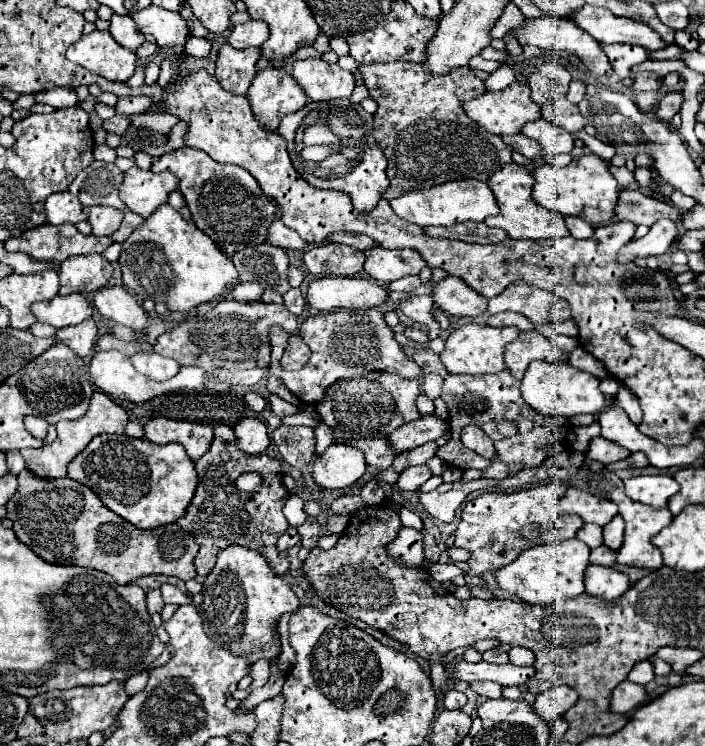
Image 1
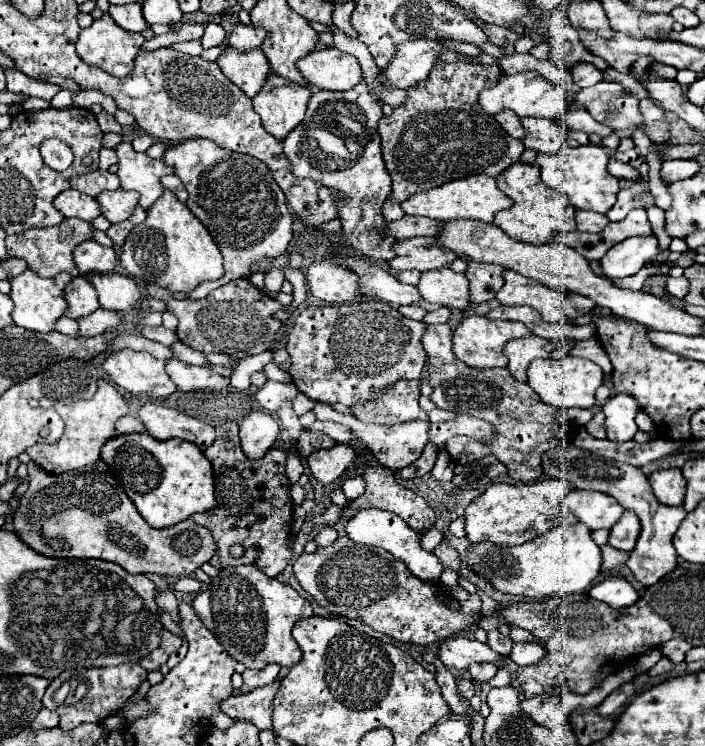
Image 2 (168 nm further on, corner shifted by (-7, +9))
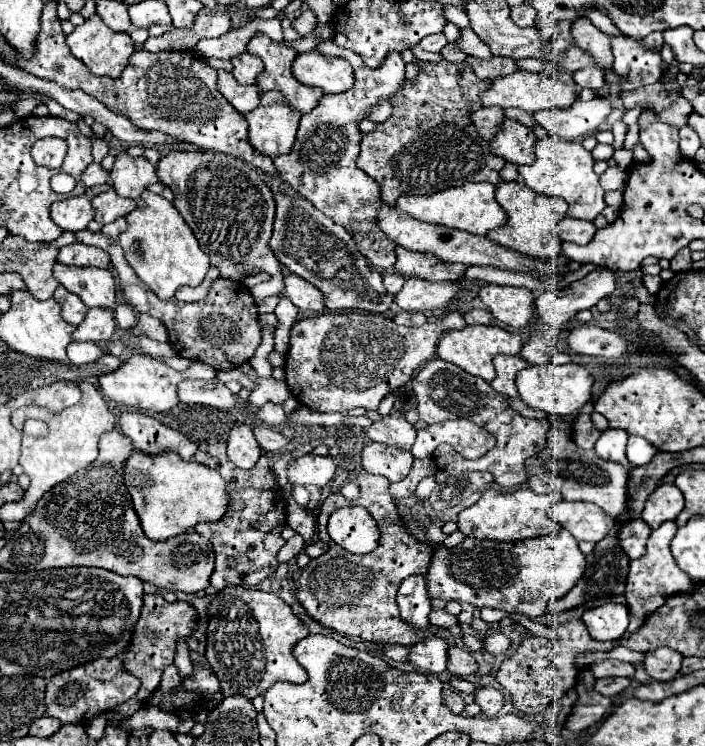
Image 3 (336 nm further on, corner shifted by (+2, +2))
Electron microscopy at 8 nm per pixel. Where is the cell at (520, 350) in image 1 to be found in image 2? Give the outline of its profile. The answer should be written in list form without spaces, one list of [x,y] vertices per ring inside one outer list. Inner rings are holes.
[[[529,336],[529,338],[519,338],[519,340],[509,340],[505,344],[505,356],[509,358],[507,370],[511,376],[519,382],[527,380],[527,366],[535,358],[549,358],[553,352],[553,344],[545,338],[539,336]]]

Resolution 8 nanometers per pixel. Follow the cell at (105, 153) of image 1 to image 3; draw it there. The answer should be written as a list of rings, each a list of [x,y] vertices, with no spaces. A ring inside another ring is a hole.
[[[90,163],[88,169],[82,173],[82,183],[86,187],[96,187],[96,185],[106,183],[106,181],[108,181],[108,171],[98,163]]]

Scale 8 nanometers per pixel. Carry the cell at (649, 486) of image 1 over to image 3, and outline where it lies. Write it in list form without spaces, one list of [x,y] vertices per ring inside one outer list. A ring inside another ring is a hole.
[[[664,483],[658,485],[646,501],[646,507],[642,511],[642,519],[656,529],[660,523],[668,521],[668,519],[676,519],[678,513],[684,507],[684,497],[682,491],[674,485],[674,483]]]

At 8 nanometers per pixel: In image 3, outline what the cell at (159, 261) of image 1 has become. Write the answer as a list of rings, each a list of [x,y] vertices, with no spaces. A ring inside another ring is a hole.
[[[144,191],[142,199],[146,201],[146,207],[134,209],[126,215],[128,229],[118,237],[118,243],[134,273],[158,295],[158,299],[166,301],[172,299],[182,285],[198,287],[210,263],[206,253],[200,251],[198,239],[170,201],[152,191]]]

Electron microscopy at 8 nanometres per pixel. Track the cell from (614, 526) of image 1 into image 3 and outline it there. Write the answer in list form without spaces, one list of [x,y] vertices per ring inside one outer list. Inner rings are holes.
[[[642,519],[622,521],[622,525],[618,527],[618,545],[630,559],[638,559],[646,551],[648,535],[650,527]]]

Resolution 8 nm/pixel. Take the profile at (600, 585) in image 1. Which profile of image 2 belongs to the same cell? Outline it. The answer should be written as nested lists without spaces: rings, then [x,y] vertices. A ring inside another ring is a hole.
[[[611,576],[611,578],[605,578],[603,582],[599,582],[597,586],[591,588],[589,592],[591,598],[599,600],[599,602],[605,602],[609,604],[615,612],[623,612],[627,606],[635,604],[639,600],[635,588],[621,576]]]

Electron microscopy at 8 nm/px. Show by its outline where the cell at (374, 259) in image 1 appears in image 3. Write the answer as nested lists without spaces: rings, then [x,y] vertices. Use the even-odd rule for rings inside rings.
[[[396,247],[398,261],[394,263],[394,271],[404,277],[420,277],[426,281],[458,281],[464,273],[464,265],[444,263],[438,257],[418,251],[408,251],[404,247]]]

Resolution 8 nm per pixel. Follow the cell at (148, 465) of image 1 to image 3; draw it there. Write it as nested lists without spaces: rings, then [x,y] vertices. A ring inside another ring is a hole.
[[[134,449],[124,463],[124,483],[142,531],[152,541],[170,539],[200,521],[216,521],[228,505],[226,481],[222,481],[220,473],[196,461],[184,461],[178,453],[148,455]]]

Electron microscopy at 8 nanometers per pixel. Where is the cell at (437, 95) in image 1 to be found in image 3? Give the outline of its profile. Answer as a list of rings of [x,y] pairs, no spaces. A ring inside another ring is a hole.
[[[448,61],[424,63],[420,75],[418,75],[414,81],[406,81],[402,93],[398,93],[398,97],[394,97],[394,101],[392,101],[392,105],[394,105],[394,115],[392,115],[386,123],[380,123],[372,133],[366,133],[364,139],[362,139],[362,143],[360,143],[358,167],[364,169],[372,179],[378,181],[380,193],[382,193],[382,201],[384,201],[388,207],[392,207],[392,205],[396,203],[396,199],[402,197],[402,195],[430,195],[430,193],[438,193],[438,191],[442,191],[442,189],[450,189],[450,187],[464,185],[466,181],[486,181],[486,183],[492,183],[492,185],[498,185],[498,183],[500,183],[500,169],[506,165],[506,161],[502,161],[502,157],[498,157],[498,155],[492,153],[490,143],[484,141],[484,139],[478,135],[476,127],[474,127],[472,121],[470,121],[470,115],[472,115],[478,107],[482,107],[482,105],[480,105],[480,95],[486,91],[489,86],[490,82],[476,77],[476,73],[474,73],[474,71],[470,69],[470,65],[464,63],[464,61],[462,61],[462,63],[448,63]]]

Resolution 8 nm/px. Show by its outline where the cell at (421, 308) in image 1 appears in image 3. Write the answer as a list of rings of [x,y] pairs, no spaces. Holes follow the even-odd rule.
[[[278,193],[276,197],[276,219],[270,247],[278,261],[290,271],[320,289],[326,295],[326,307],[330,311],[340,309],[362,309],[368,313],[384,313],[394,303],[394,295],[386,293],[380,277],[374,279],[374,269],[368,267],[366,257],[356,249],[352,235],[330,221],[324,213],[314,209],[306,199],[292,199]]]

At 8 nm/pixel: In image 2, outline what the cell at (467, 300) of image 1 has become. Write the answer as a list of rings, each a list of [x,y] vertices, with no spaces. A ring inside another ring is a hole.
[[[451,268],[423,272],[417,288],[425,302],[459,310],[469,306],[469,282],[465,274],[457,274]]]

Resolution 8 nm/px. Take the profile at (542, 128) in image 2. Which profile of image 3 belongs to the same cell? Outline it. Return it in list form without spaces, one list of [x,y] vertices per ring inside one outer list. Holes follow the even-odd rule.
[[[504,119],[500,131],[490,141],[490,145],[494,153],[498,153],[498,157],[504,157],[508,163],[526,165],[534,161],[536,135],[532,133],[532,129],[524,127],[522,123]]]

